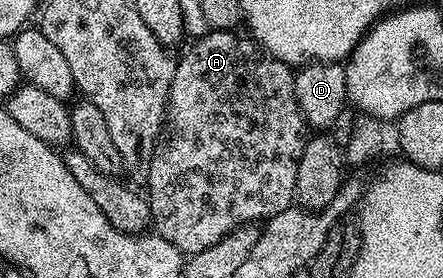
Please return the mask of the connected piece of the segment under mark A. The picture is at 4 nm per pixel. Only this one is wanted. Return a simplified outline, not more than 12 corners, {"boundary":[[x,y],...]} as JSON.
{"boundary":[[178,56],[145,194],[187,257],[297,199],[295,71]]}

